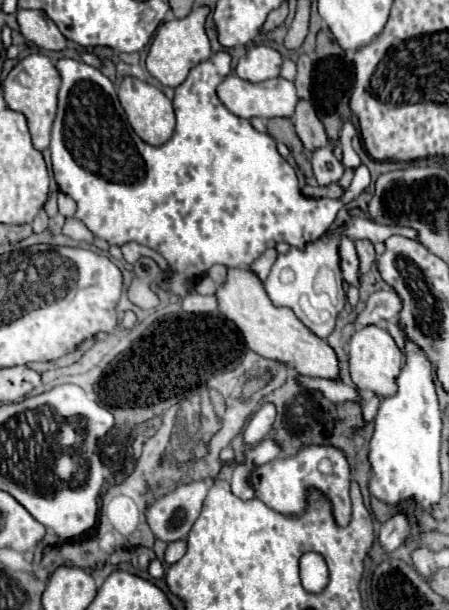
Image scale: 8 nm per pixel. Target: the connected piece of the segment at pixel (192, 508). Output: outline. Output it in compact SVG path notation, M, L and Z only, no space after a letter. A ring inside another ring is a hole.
M192 482L178 486L172 494L162 496L148 508L148 526L162 542L186 540L192 524L196 522L208 486Z

